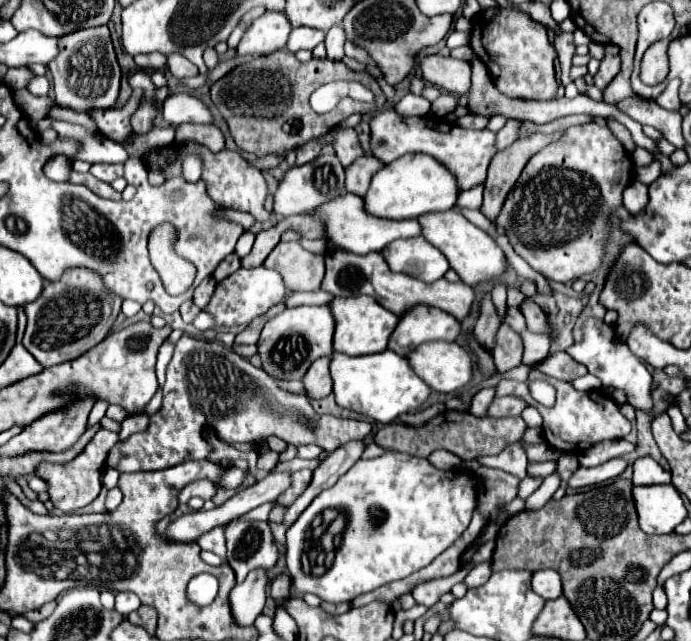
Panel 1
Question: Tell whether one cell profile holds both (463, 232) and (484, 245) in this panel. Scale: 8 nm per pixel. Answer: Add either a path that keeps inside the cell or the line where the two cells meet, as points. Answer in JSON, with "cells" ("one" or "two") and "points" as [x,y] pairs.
{"cells":"one","points":[[470,245]]}

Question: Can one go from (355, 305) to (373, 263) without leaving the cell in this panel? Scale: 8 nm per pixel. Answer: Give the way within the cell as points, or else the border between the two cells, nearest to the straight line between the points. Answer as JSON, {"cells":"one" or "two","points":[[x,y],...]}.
{"cells":"two","points":[[335,297],[368,295],[376,300],[378,304],[381,304],[381,307],[387,308],[390,312],[394,312],[396,316],[400,317]]}

